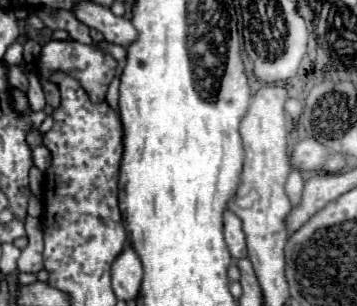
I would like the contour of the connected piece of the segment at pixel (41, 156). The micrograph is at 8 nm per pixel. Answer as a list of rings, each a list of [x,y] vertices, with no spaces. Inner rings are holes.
[[[44,145],[33,147],[34,165],[40,170],[46,171],[51,164],[51,154]]]

